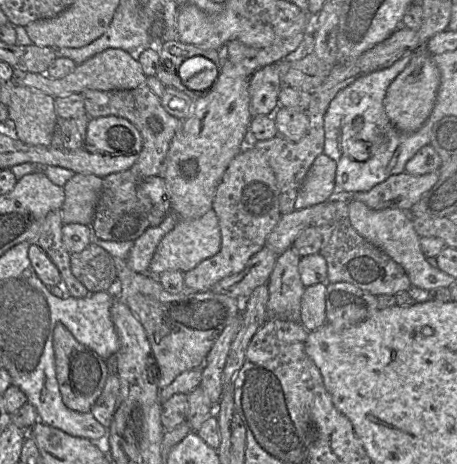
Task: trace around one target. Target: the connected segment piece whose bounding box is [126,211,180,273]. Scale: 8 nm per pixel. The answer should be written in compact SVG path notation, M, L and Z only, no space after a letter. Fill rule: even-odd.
M170 211L158 226L149 227L133 241L133 246L126 259L127 266L137 273L149 273L149 266L158 244L179 220L178 215Z

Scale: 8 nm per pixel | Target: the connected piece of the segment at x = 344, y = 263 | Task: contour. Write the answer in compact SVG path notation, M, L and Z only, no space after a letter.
M341 200L321 204L321 211L313 218L311 226L315 227L322 236L319 254L327 264L327 282L350 282L372 295L395 295L407 291L410 280L404 269L387 253L364 239L351 225L348 216L348 202Z

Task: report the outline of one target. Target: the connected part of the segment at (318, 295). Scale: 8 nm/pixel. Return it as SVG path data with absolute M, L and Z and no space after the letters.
M326 283L305 286L300 303L300 323L313 331L326 323L325 314Z

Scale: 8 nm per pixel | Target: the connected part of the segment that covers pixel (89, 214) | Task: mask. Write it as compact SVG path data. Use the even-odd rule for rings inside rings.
M76 173L63 186L64 203L60 209L63 225L78 223L91 226L102 189L103 178Z

